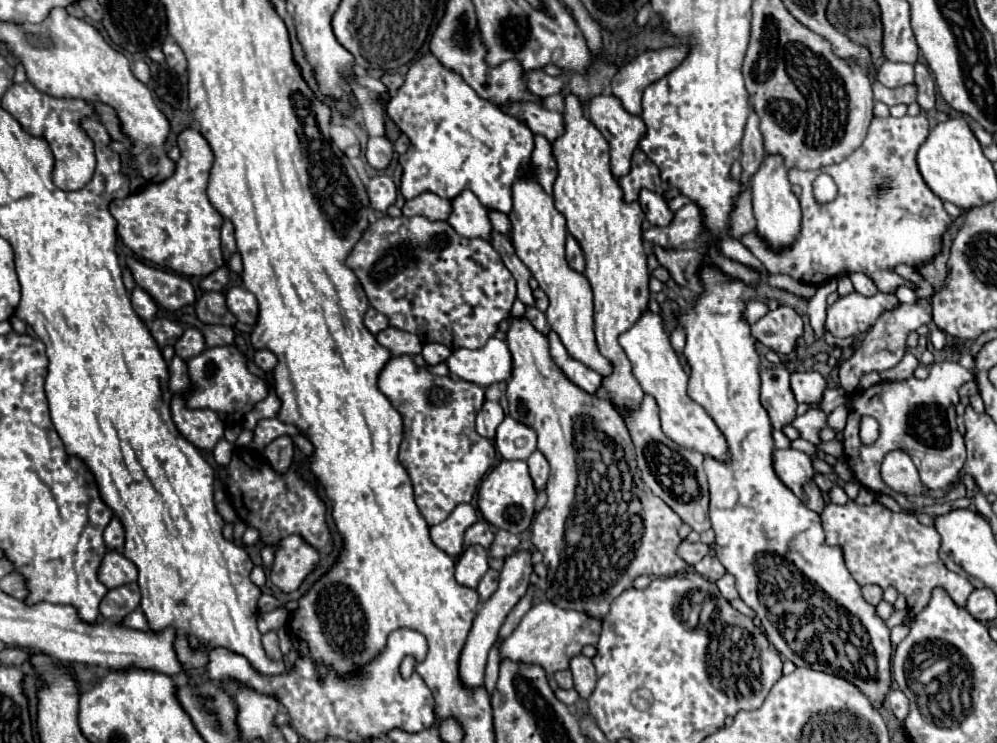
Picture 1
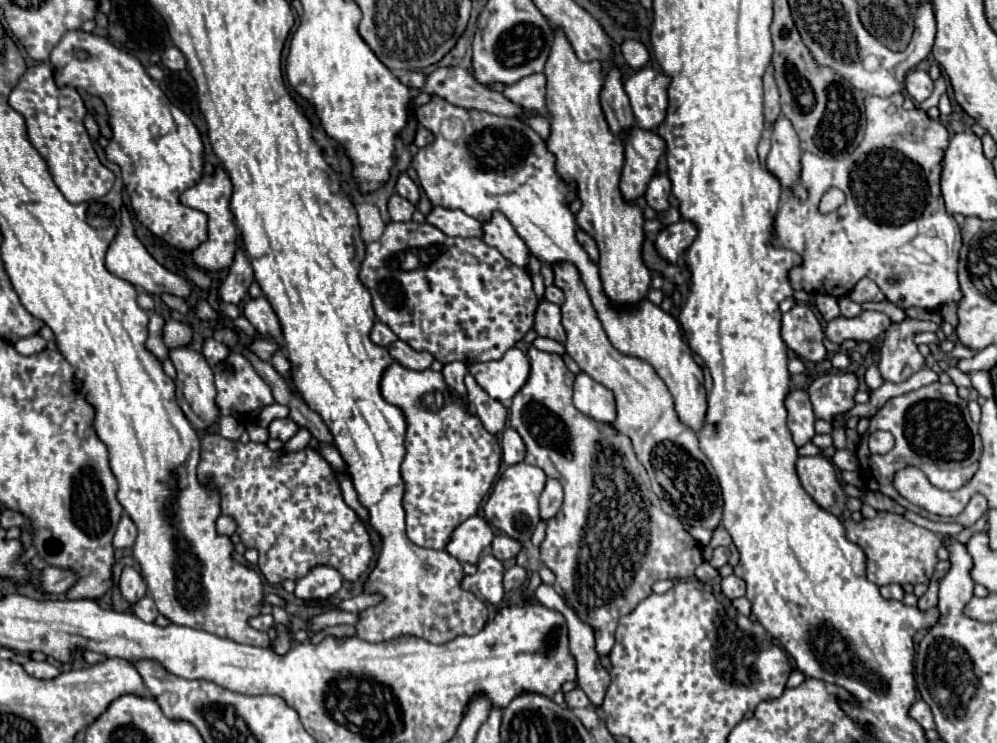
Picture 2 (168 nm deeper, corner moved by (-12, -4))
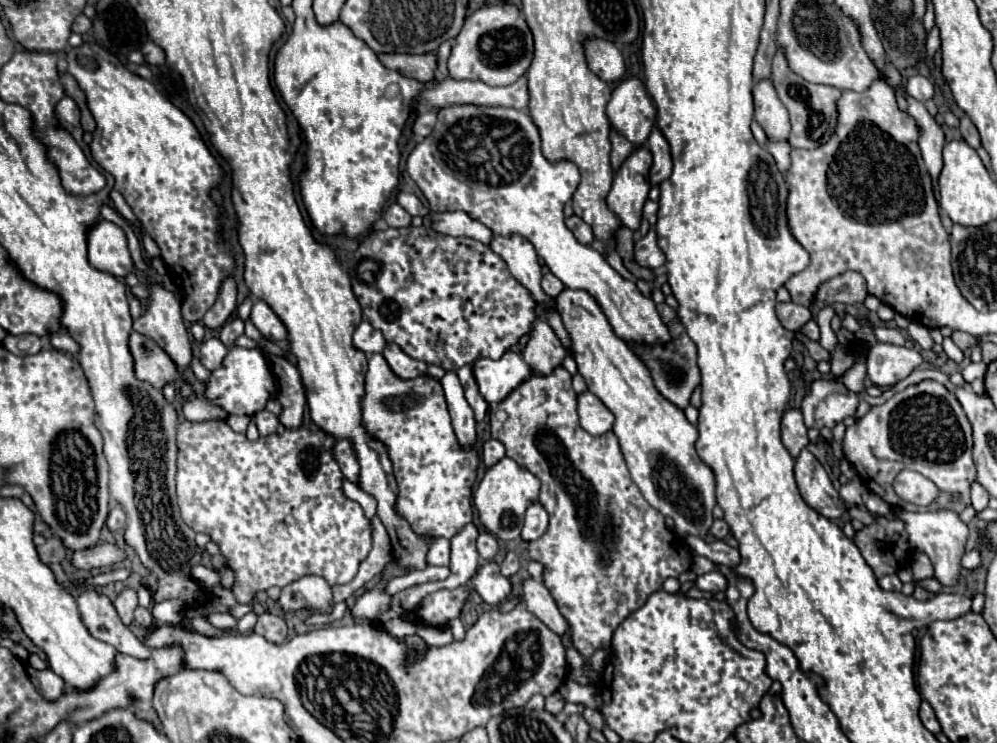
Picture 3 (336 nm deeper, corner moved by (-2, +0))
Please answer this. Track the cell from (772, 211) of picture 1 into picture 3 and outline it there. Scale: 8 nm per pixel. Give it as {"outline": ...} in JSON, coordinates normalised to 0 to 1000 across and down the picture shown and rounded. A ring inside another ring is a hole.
{"outline":[[[773,109],[757,112],[755,120],[757,133],[757,163],[763,168],[771,190],[789,190],[793,179],[791,152],[781,136],[777,117]]]}

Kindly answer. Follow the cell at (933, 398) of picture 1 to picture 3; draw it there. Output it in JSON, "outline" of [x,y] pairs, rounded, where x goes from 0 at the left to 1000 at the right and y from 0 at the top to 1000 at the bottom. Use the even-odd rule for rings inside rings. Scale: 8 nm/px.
{"outline":[[[934,510],[912,518],[886,545],[874,548],[868,561],[850,575],[846,591],[846,612],[860,631],[866,653],[892,680],[900,680],[904,685],[906,674],[900,669],[896,655],[888,655],[896,650],[896,642],[904,631],[916,631],[944,658],[944,666],[936,682],[930,682],[932,688],[954,685],[964,690],[968,682],[972,682],[972,661],[978,645],[974,604],[974,569],[966,556],[964,542],[950,526],[948,518]],[[954,664],[964,664],[964,674],[956,677]]]}

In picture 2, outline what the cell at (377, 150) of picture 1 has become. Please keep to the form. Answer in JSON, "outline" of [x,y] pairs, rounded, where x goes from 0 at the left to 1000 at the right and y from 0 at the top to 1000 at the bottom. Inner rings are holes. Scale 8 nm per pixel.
{"outline":[[[404,233],[400,241],[398,241],[398,260],[402,262],[402,265],[406,265],[408,271],[412,271],[414,276],[418,276],[420,273],[420,252],[410,241],[410,236],[408,233]]]}

